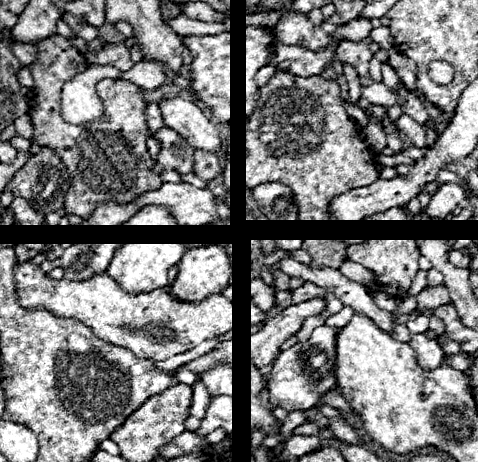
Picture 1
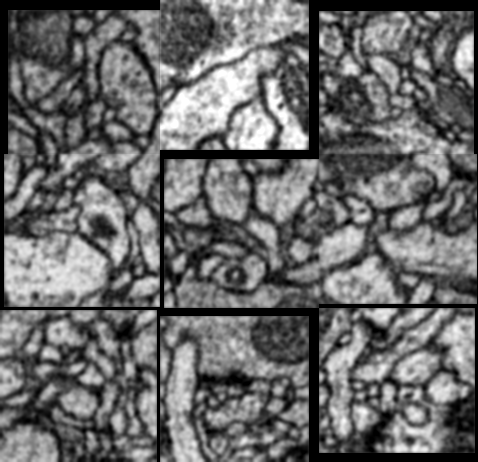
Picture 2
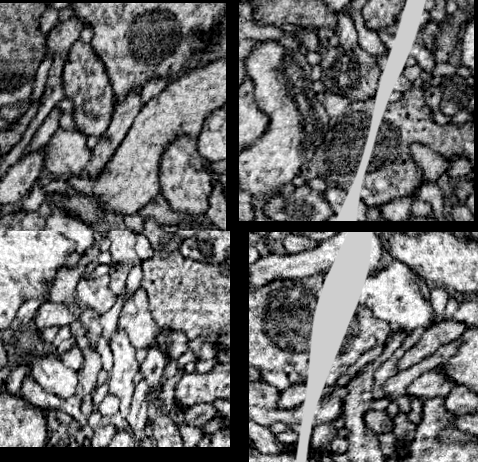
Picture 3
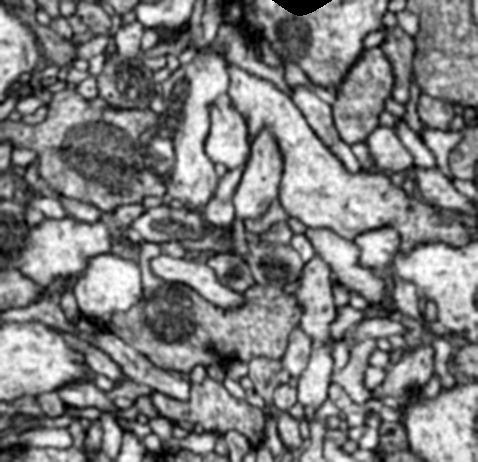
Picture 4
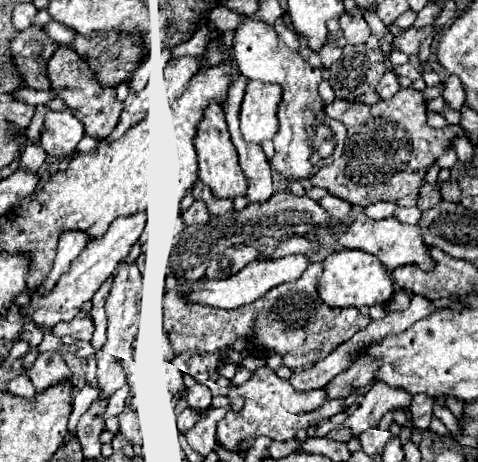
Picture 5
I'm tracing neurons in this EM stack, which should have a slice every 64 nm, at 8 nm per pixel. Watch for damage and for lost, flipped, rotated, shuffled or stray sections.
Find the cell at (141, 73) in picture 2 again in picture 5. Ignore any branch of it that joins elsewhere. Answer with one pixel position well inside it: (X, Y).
(97, 108)

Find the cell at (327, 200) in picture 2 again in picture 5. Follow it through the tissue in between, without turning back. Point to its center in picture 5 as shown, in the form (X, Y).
(187, 256)

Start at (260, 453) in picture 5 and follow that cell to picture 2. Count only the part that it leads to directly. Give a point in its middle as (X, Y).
(219, 443)

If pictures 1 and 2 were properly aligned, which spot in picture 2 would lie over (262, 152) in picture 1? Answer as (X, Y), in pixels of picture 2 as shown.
(292, 290)

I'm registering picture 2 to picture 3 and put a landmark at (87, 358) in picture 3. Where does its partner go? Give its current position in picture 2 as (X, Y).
(107, 380)

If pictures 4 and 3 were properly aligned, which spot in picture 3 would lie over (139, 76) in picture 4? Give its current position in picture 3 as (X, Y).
(337, 61)

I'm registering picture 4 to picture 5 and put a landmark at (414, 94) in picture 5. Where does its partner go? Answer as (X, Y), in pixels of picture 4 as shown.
(64, 96)

